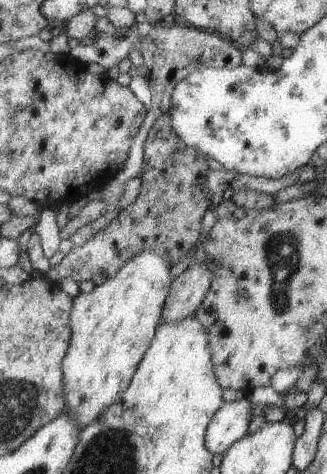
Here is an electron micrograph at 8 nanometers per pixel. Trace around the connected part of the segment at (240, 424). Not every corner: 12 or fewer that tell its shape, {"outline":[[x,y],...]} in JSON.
{"outline":[[225,402],[207,426],[213,455],[247,435],[251,403]]}

